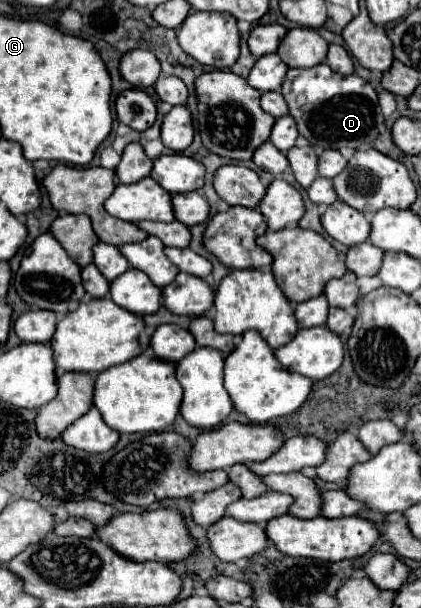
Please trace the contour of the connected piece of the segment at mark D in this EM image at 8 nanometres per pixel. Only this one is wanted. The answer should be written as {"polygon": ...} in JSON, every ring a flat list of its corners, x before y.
{"polygon":[[324,62,312,68,290,68,282,84,282,96,298,124,300,136,304,136,316,150,372,146,378,128,384,124,374,88,356,74,340,76]]}

